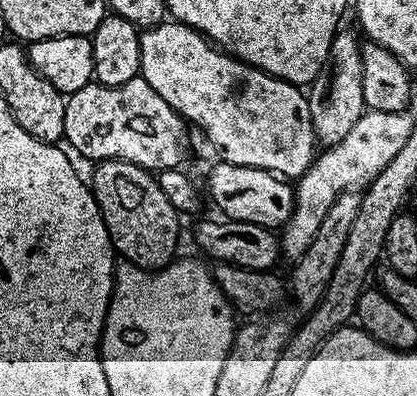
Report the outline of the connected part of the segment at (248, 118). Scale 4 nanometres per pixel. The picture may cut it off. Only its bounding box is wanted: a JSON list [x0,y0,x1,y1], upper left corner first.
[139,20,317,180]

